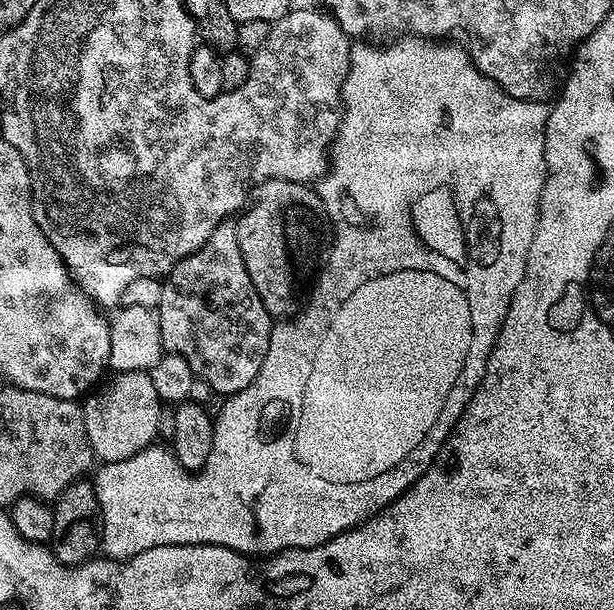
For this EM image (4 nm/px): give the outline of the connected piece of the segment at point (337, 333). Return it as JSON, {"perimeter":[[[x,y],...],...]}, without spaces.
{"perimeter":[[[408,34],[386,43],[389,44],[386,48],[372,48],[369,44],[372,43],[357,42],[352,45],[349,54],[349,73],[345,79],[345,89],[341,92],[343,101],[341,129],[338,130],[337,139],[333,142],[331,163],[328,165],[325,175],[315,184],[315,191],[319,194],[325,209],[329,211],[332,231],[333,228],[337,231],[337,237],[333,240],[333,249],[330,252],[328,249],[327,259],[316,277],[316,280],[318,279],[317,284],[315,280],[315,287],[312,289],[305,307],[296,316],[274,323],[273,333],[269,335],[267,354],[263,358],[263,366],[259,366],[259,374],[255,374],[251,386],[247,386],[235,395],[228,397],[224,401],[225,405],[218,412],[215,412],[209,463],[201,469],[199,474],[188,472],[186,468],[182,468],[172,451],[160,452],[157,446],[147,447],[125,461],[111,461],[100,465],[99,468],[101,469],[97,472],[97,480],[95,479],[97,507],[99,509],[99,548],[108,559],[126,560],[132,556],[136,557],[143,554],[145,550],[153,550],[155,546],[167,546],[168,544],[214,544],[215,546],[230,548],[232,552],[244,552],[246,556],[252,558],[260,557],[262,554],[285,552],[288,548],[312,550],[315,546],[319,546],[347,530],[359,527],[363,521],[374,519],[377,513],[386,508],[396,496],[407,491],[433,465],[435,457],[441,455],[441,447],[444,446],[446,438],[452,434],[457,419],[463,414],[465,407],[472,402],[475,390],[481,385],[481,379],[485,377],[485,367],[489,361],[489,355],[494,344],[497,343],[498,334],[501,332],[501,323],[505,321],[505,315],[511,306],[511,298],[515,294],[519,282],[523,282],[525,277],[525,263],[529,257],[531,242],[535,238],[537,219],[541,216],[539,206],[547,175],[545,170],[545,127],[549,121],[550,105],[545,102],[520,100],[504,92],[495,81],[487,78],[477,69],[464,47],[452,48],[449,45],[452,43],[449,42],[434,42],[429,38],[418,38]]]}

